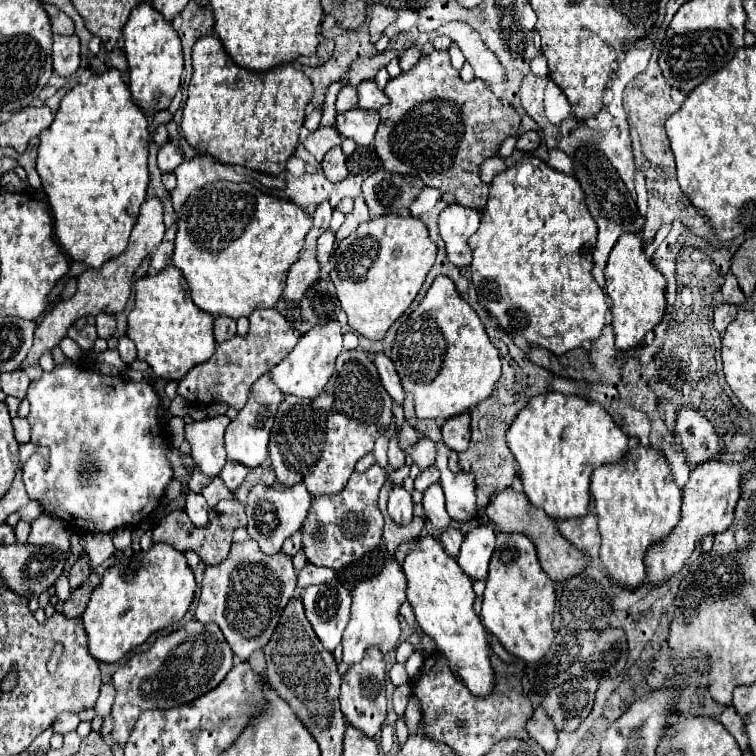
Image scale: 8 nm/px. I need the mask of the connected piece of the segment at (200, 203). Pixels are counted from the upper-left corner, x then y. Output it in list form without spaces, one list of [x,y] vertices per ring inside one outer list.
[[[216,180],[196,190],[182,206],[178,218],[176,246],[172,262],[182,270],[190,296],[196,306],[212,316],[224,314],[230,318],[250,316],[256,308],[272,308],[284,292],[286,276],[290,266],[298,260],[304,244],[304,236],[312,228],[312,218],[296,204],[268,196],[250,182],[228,182]]]

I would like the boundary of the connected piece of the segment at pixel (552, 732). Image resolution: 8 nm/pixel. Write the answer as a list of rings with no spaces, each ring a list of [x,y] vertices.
[[[538,708],[532,718],[528,720],[526,724],[526,730],[530,734],[530,738],[534,742],[538,742],[546,754],[552,754],[556,750],[556,744],[558,744],[558,732],[552,724],[552,720],[548,720],[548,716],[544,716],[544,710]]]

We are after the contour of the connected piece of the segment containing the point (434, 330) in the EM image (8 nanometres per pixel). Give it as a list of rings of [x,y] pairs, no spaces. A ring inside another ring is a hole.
[[[436,276],[430,290],[424,296],[424,300],[406,318],[406,322],[402,322],[402,326],[396,332],[396,340],[394,340],[390,358],[392,358],[396,372],[402,380],[402,388],[406,392],[414,394],[416,416],[418,418],[432,418],[440,426],[448,418],[464,414],[472,406],[484,402],[492,394],[494,384],[500,378],[498,350],[488,340],[478,314],[468,306],[466,300],[462,300],[454,282],[448,276]]]

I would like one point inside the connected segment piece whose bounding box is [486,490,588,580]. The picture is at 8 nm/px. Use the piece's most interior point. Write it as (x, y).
(509, 511)

